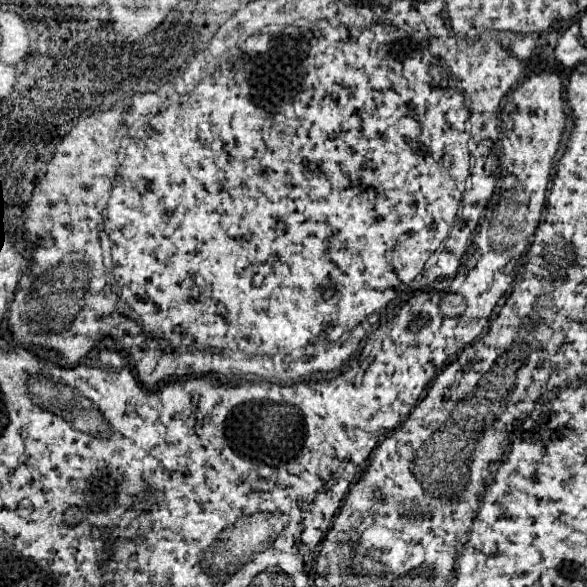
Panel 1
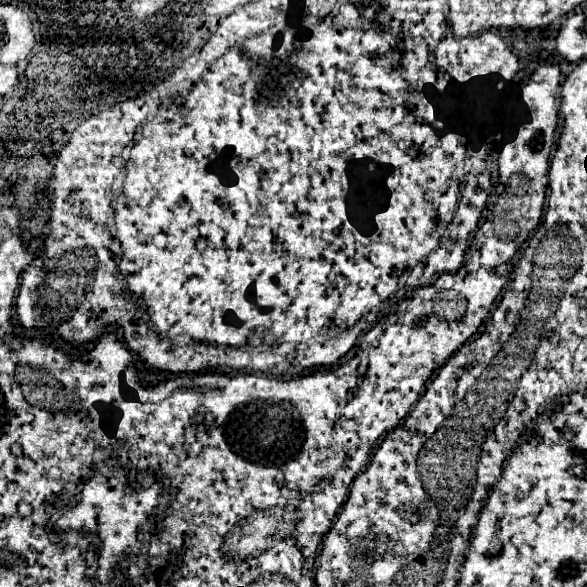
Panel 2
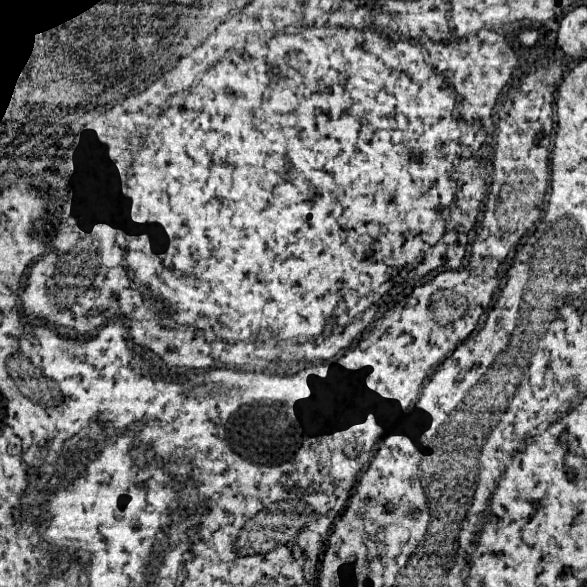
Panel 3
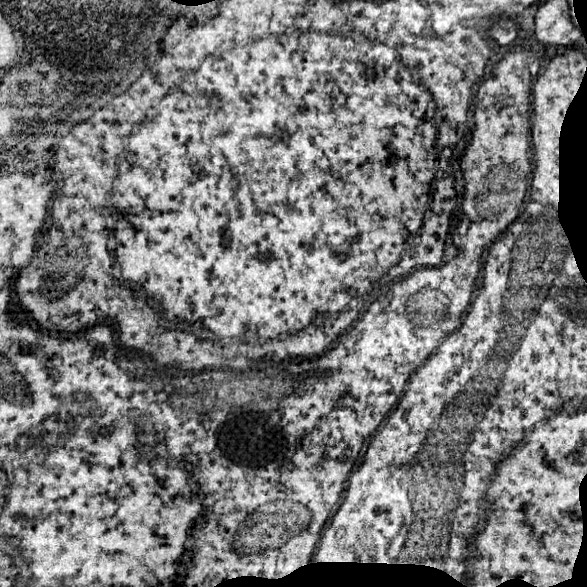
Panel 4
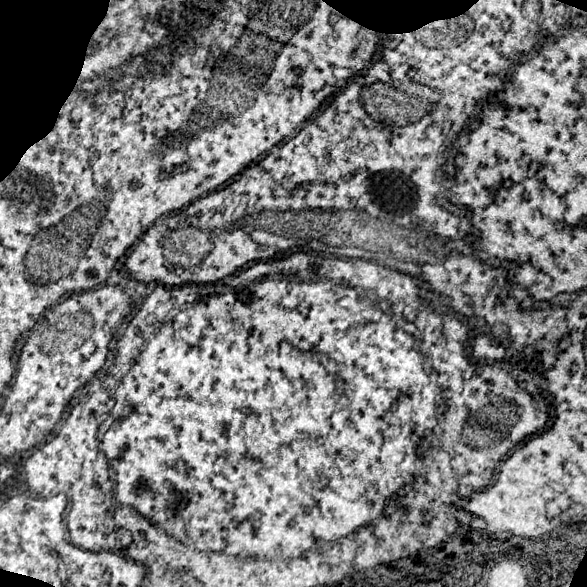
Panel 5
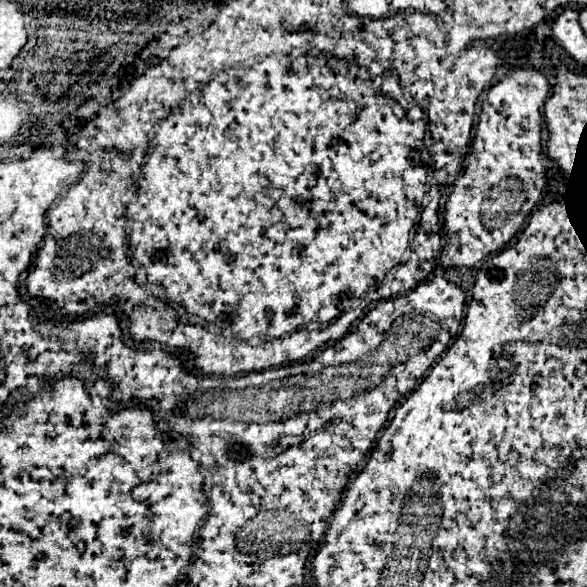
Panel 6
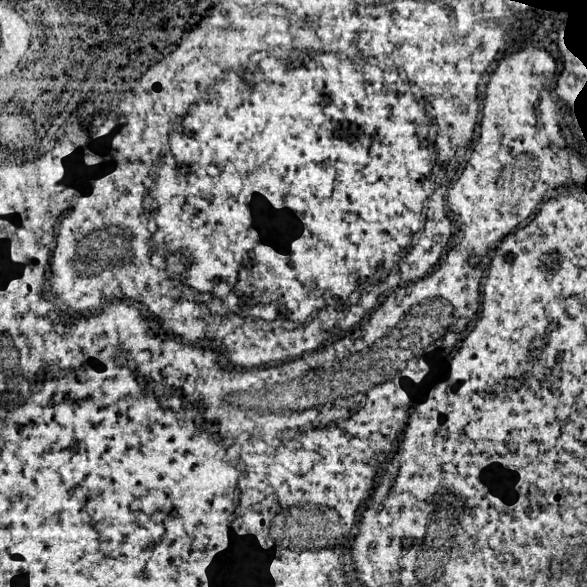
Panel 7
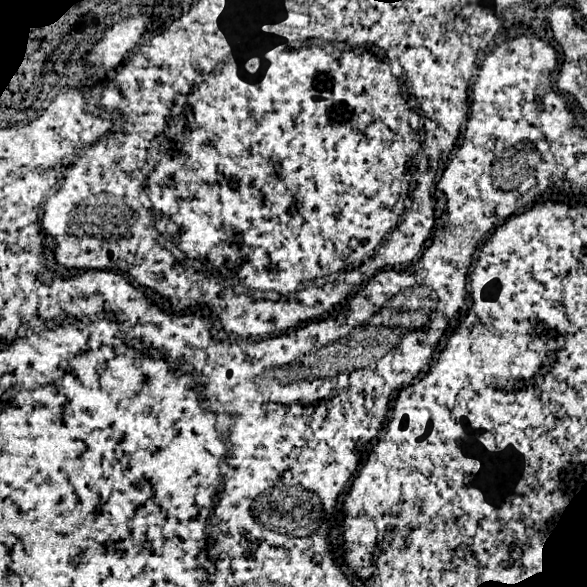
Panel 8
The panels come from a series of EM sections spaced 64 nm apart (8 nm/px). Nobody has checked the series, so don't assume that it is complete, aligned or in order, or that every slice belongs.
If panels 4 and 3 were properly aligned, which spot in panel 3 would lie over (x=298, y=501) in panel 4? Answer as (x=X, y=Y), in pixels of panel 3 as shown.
(x=311, y=498)

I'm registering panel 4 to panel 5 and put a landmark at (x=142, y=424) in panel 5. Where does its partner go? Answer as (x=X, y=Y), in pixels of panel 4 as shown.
(x=395, y=128)

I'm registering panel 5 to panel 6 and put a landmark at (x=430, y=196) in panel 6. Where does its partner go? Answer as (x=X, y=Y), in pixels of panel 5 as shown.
(x=127, y=368)

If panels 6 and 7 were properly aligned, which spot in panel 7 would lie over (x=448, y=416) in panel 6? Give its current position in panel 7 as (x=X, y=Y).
(x=469, y=401)

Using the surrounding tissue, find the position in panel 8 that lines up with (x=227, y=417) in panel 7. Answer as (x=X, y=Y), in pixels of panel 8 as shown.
(x=207, y=395)

